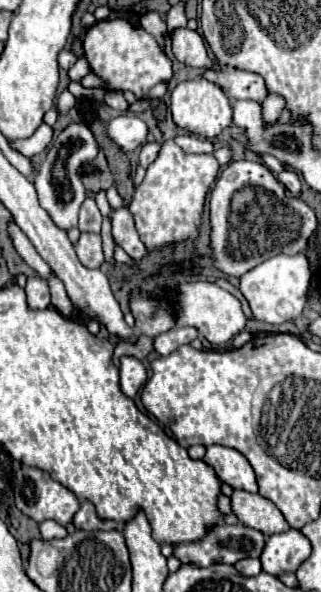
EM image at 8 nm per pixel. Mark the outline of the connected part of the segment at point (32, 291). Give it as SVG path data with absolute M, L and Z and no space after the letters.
M40 277L28 279L26 283L26 301L30 309L46 309L50 307L50 291L48 291L48 283Z

